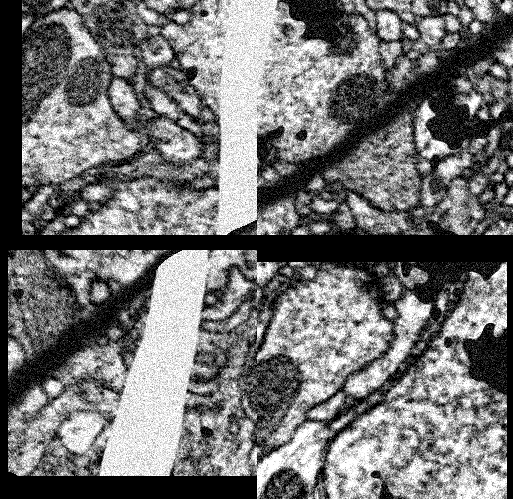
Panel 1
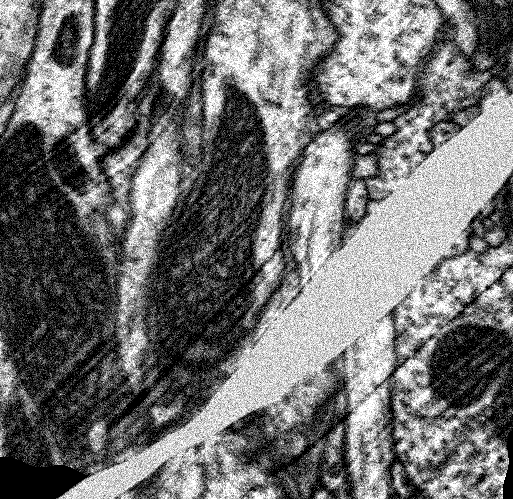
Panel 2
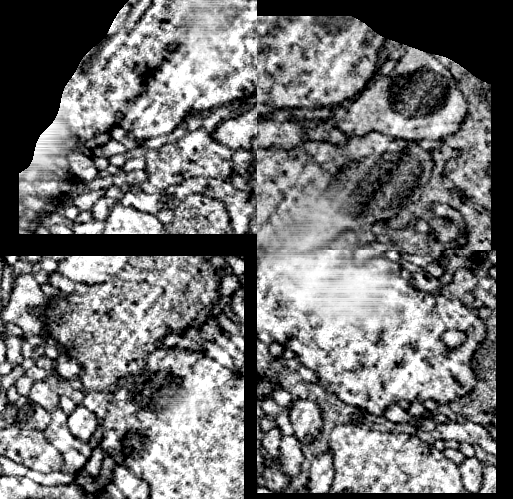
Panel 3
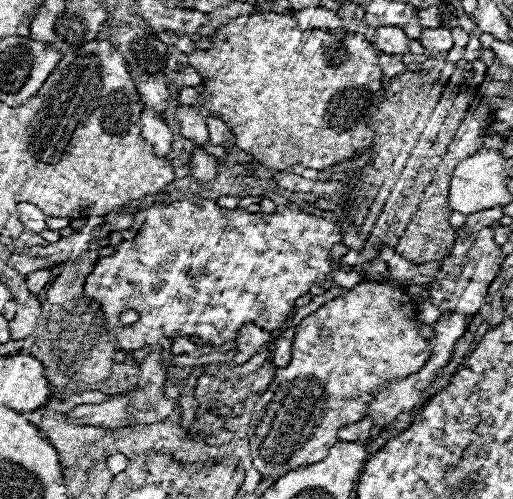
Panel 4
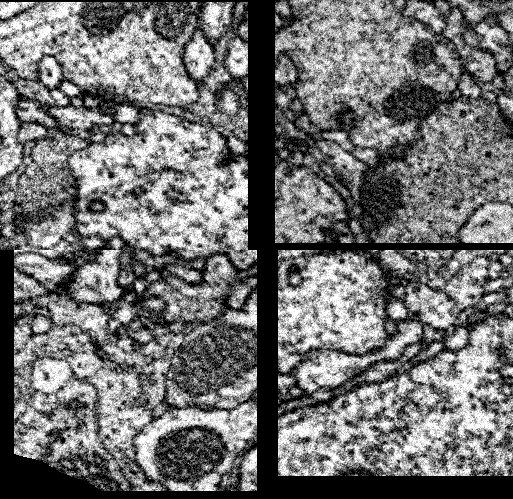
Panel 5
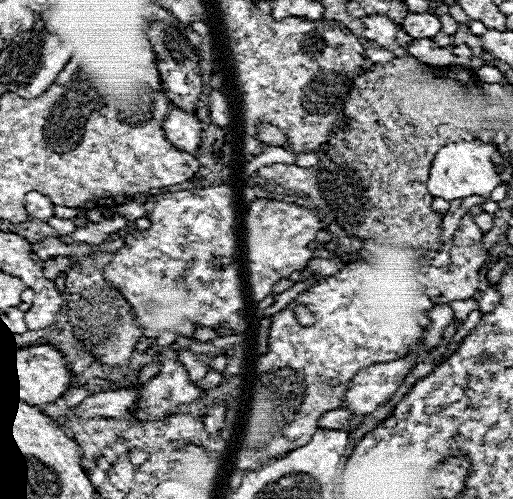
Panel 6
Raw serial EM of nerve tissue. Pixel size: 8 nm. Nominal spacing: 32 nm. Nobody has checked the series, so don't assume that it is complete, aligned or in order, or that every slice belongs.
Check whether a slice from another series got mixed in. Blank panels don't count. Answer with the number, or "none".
2

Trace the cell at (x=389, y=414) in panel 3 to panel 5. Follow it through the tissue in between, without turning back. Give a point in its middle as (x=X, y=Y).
(x=125, y=115)

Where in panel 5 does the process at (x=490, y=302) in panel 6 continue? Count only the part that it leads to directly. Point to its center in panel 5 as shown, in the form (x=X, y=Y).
(x=460, y=338)

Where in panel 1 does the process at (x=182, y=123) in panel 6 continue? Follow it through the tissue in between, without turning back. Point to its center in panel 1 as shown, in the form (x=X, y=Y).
(x=123, y=98)

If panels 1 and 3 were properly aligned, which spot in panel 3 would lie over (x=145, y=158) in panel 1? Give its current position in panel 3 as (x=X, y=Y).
(x=337, y=418)

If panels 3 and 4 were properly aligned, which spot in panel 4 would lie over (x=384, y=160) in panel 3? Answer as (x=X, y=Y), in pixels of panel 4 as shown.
(x=296, y=442)

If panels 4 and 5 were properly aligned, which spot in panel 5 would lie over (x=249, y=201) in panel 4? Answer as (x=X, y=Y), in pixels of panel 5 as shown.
(x=281, y=145)

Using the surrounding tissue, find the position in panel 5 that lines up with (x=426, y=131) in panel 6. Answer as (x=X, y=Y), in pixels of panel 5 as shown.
(x=481, y=180)

